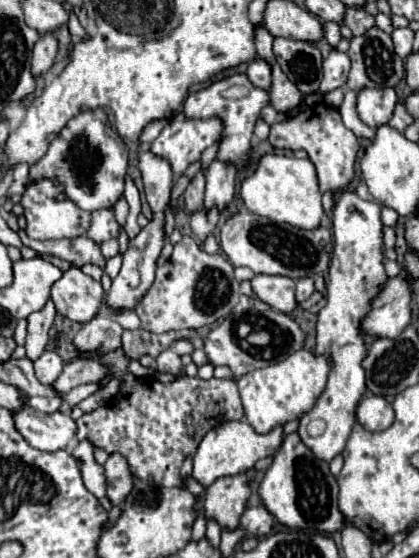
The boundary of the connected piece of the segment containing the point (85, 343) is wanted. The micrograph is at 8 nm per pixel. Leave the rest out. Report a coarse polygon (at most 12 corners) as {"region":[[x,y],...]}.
{"region":[[96,314],[74,338],[78,352],[122,346],[124,328]]}

